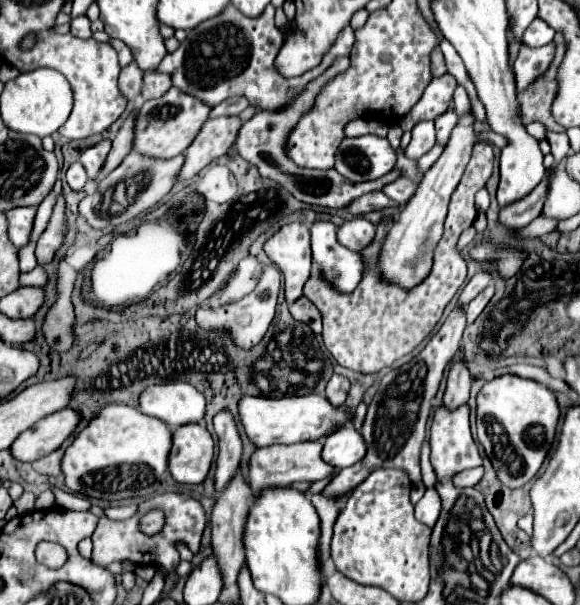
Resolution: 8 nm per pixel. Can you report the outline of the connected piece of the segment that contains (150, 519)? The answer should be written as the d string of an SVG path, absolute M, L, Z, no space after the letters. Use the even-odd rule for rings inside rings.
M151 511L141 519L141 529L145 533L157 533L163 527L163 513L161 511Z

